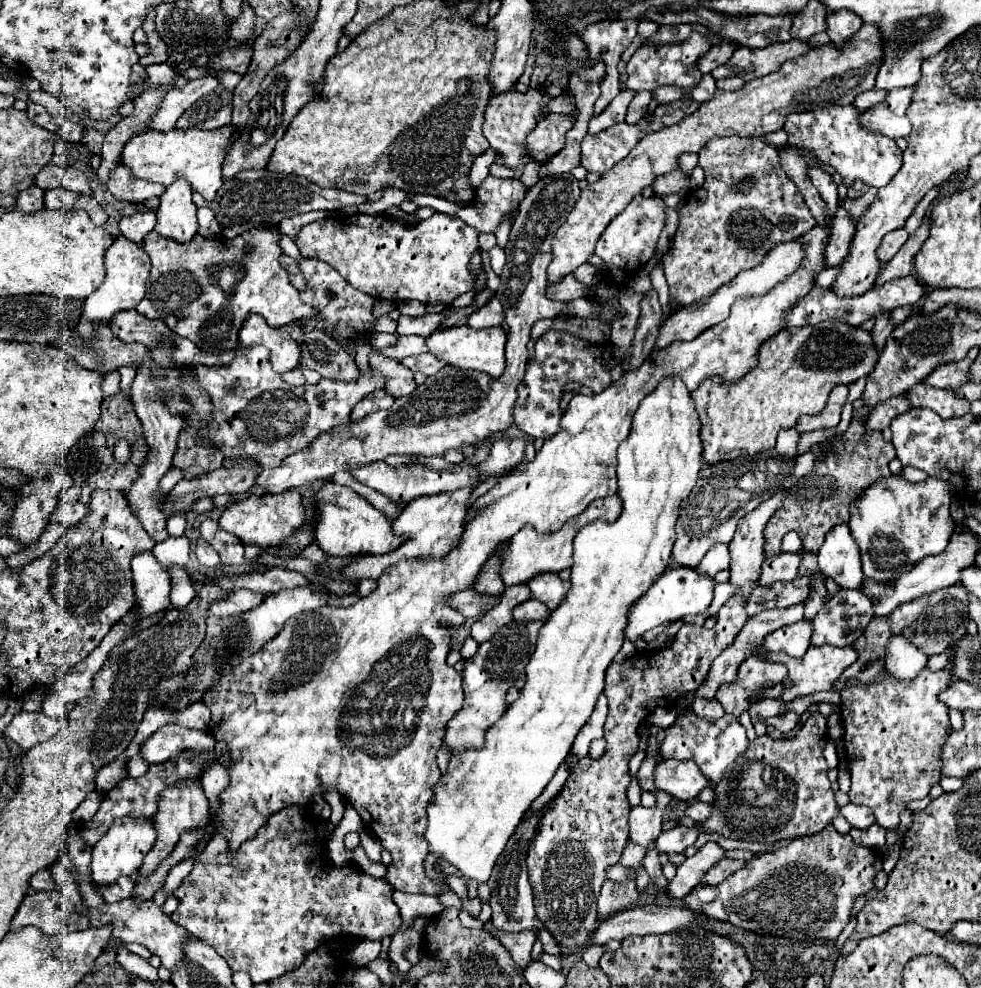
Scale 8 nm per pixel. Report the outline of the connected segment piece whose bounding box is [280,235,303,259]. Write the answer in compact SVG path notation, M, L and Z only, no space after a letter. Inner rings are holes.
M282 235L282 239L280 240L280 247L282 247L284 254L294 259L303 258L295 242L286 235Z

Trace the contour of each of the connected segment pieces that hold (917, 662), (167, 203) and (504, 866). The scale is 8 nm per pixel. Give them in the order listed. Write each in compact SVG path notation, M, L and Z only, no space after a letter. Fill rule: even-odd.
M896 635L888 641L888 647L886 647L886 673L888 675L900 681L914 679L924 669L926 661L928 657L904 637Z
M178 179L160 197L160 207L156 211L158 223L154 231L162 237L174 239L176 243L188 243L196 231L196 205L192 201L192 189L184 179Z
M552 801L546 803L540 811L530 811L528 809L524 813L524 819L516 827L514 835L508 839L504 851L498 855L496 867L492 869L490 879L486 881L486 885L492 889L490 905L492 905L492 923L494 923L496 929L518 933L518 931L524 931L524 929L542 929L544 927L536 919L536 913L534 913L532 887L528 883L528 869L524 867L524 859L528 855L528 843L532 843L532 835L536 835L536 823L540 823L540 815L544 815L544 811L548 811L550 805L552 805Z

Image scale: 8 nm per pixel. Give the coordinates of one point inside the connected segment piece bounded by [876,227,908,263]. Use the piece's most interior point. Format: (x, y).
(891, 244)

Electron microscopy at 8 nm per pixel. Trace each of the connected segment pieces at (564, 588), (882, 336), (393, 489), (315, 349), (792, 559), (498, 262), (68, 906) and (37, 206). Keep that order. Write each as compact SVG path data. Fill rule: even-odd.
M544 573L544 575L536 575L536 579L532 579L528 587L534 599L542 601L550 611L554 611L570 591L570 581L562 581L558 575Z
M882 313L882 315L878 315L876 317L876 325L874 325L874 329L872 329L872 341L874 341L874 347L876 347L876 351L880 353L882 349L884 349L884 343L886 343L886 339L888 339L888 335L892 333L892 327L894 323L890 321L890 313Z
M374 461L370 465L364 465L362 469L352 471L352 475L362 483L368 485L388 499L400 503L400 501L412 501L418 495L434 495L434 493L446 493L446 491L456 491L460 487L468 487L472 483L472 471L476 471L476 465L462 465L458 463L452 471L432 471L432 469L422 469L420 465L410 465L410 467L390 467L384 461Z
M306 331L300 351L300 365L318 371L322 377L342 381L354 381L359 377L358 365L352 353L344 351L344 347L340 347L340 343L336 343L336 339L332 339L332 335L326 331Z
M804 549L798 553L780 553L776 559L766 559L762 563L762 573L760 573L760 585L770 587L774 581L792 581L798 577L798 567L802 561Z
M498 245L494 249L490 249L490 259L492 259L492 271L496 275L502 275L502 269L504 269L504 251Z
M56 889L38 891L36 895L24 897L12 919L10 931L26 925L38 927L48 937L54 937L60 931L84 931L90 927L88 917L78 913L76 907L72 907L72 903L68 903Z
M36 185L20 191L16 207L20 211L24 211L24 213L34 213L34 211L44 209L44 191L40 187L36 187Z

